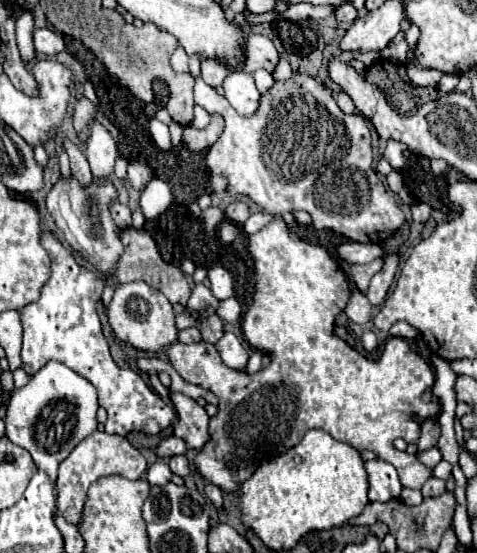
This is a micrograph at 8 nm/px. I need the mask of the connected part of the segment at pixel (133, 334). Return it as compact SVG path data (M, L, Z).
M141 281L125 283L115 289L115 295L107 307L107 317L109 317L109 325L115 333L115 337L121 343L131 345L133 349L139 349L139 351L153 353L153 349L167 349L167 347L175 345L177 337L179 337L173 305L167 301L167 297L163 293L159 293L157 289L153 289Z

